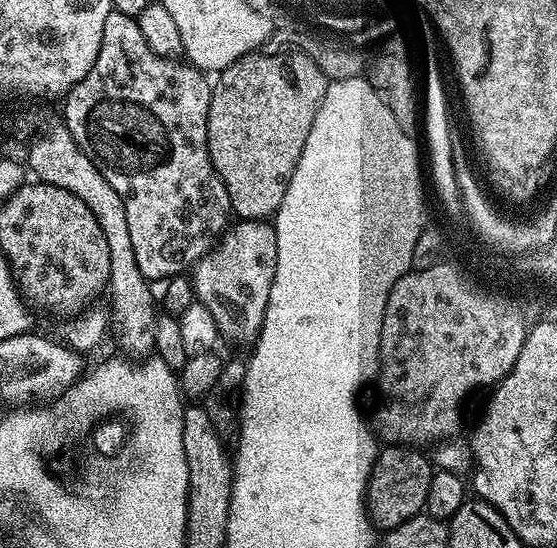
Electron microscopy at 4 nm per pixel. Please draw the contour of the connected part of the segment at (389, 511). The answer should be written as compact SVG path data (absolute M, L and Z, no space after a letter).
M385 447L378 452L369 473L369 484L365 487L365 507L378 530L399 527L424 510L427 487L431 487L435 469L421 453L424 452L413 447Z

